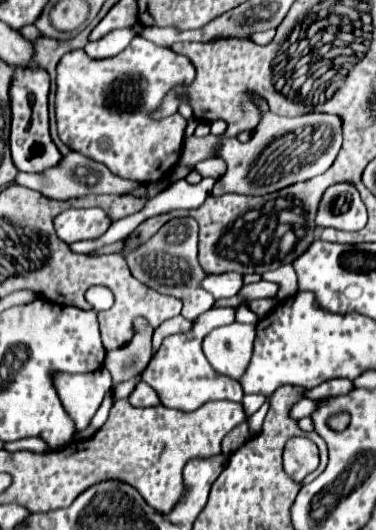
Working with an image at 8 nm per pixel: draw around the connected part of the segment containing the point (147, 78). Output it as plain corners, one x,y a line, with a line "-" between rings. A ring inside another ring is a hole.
133,38
121,54
105,60
91,60
83,50
73,50
57,66
55,116
59,138
71,150
105,164
121,178
145,186
159,182
179,162
187,120
181,114
151,120
149,114
171,88
187,86
193,78
195,68
187,56
155,46
145,38

